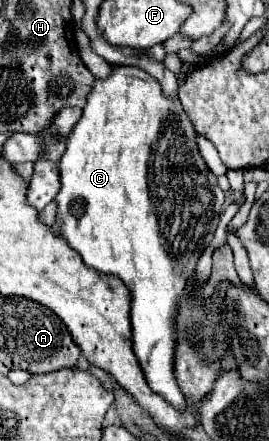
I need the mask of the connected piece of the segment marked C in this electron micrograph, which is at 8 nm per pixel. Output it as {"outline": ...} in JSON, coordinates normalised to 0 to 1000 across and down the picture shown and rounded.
{"outline":[[[424,152],[424,166],[394,179],[357,179],[335,215],[327,215],[327,234],[312,243],[312,256],[290,274],[290,283],[275,288],[260,315],[253,315],[253,333],[245,347],[223,361],[223,433],[201,447],[208,451],[208,524],[216,533],[275,565],[290,569],[290,578],[305,583],[305,592],[387,619],[387,624],[424,624],[439,628],[483,660],[483,728],[491,728],[491,787],[498,787],[498,805],[535,841],[535,855],[558,873],[558,882],[587,896],[602,896],[625,914],[639,914],[654,927],[684,932],[691,927],[691,900],[677,896],[677,882],[662,878],[654,850],[647,850],[647,796],[654,796],[654,719],[662,719],[662,696],[684,678],[691,664],[691,646],[699,633],[721,624],[729,596],[751,578],[751,569],[773,560],[773,551],[796,537],[803,510],[818,501],[818,483],[825,483],[825,465],[833,465],[833,433],[810,424],[803,401],[788,397],[788,388],[766,379],[766,370],[751,365],[736,333],[729,333],[729,293],[721,283],[699,274],[669,229],[632,229],[602,215],[595,193],[528,156],[513,152]]]}

